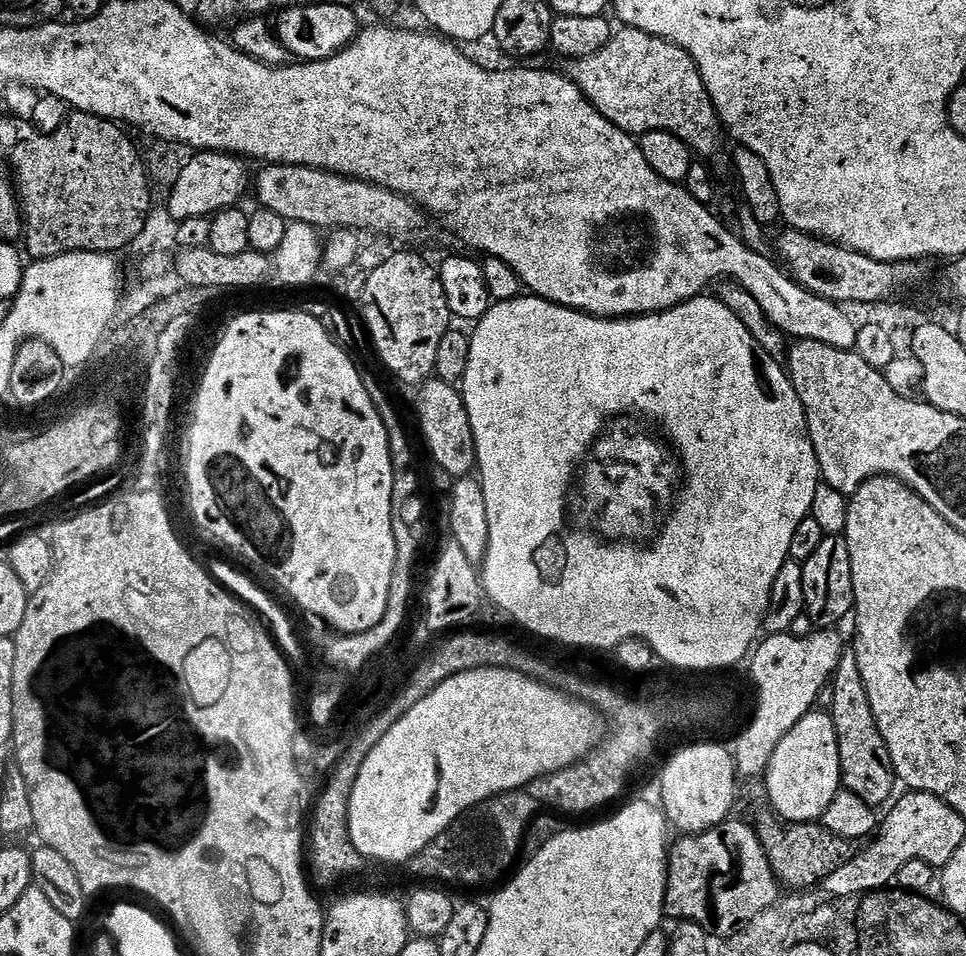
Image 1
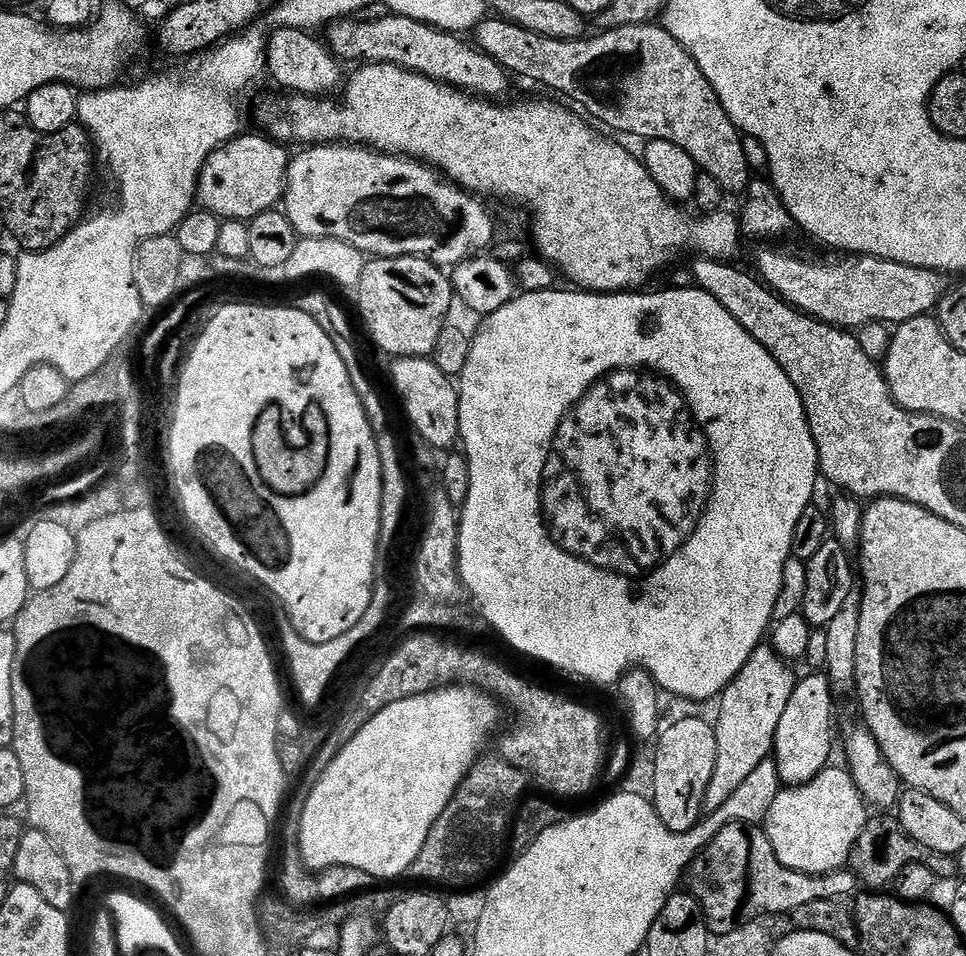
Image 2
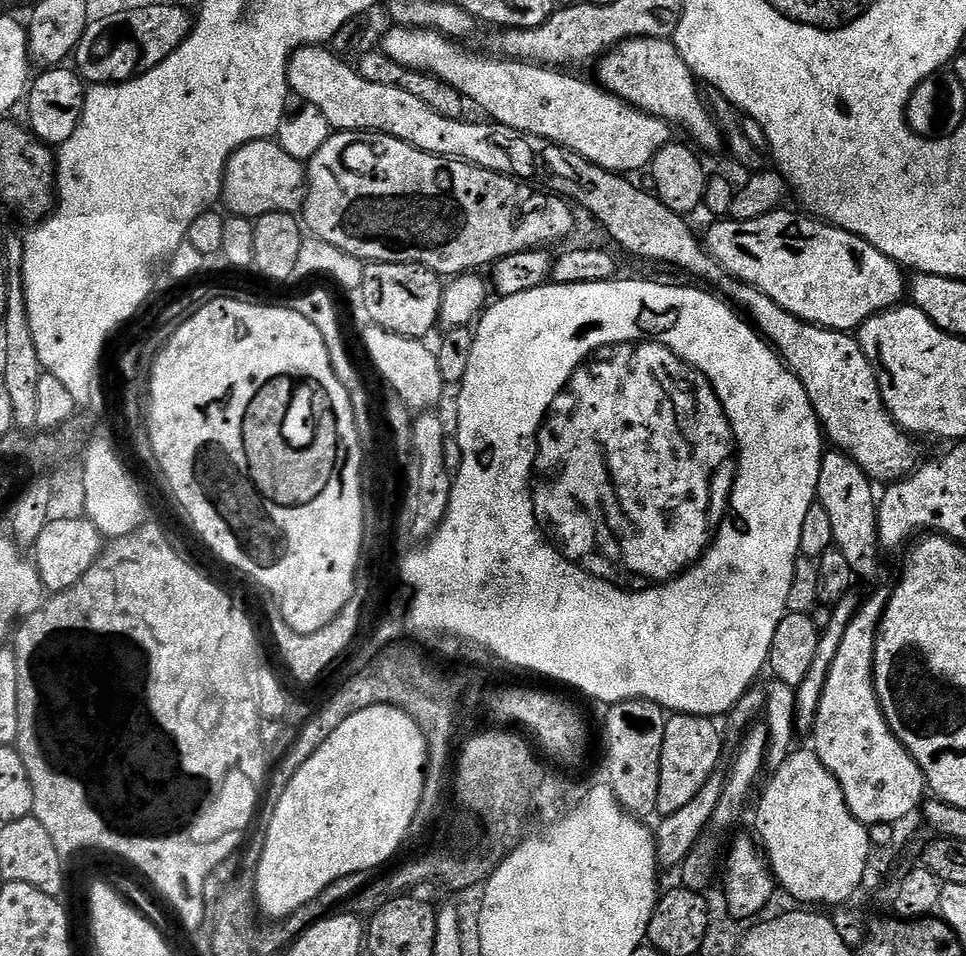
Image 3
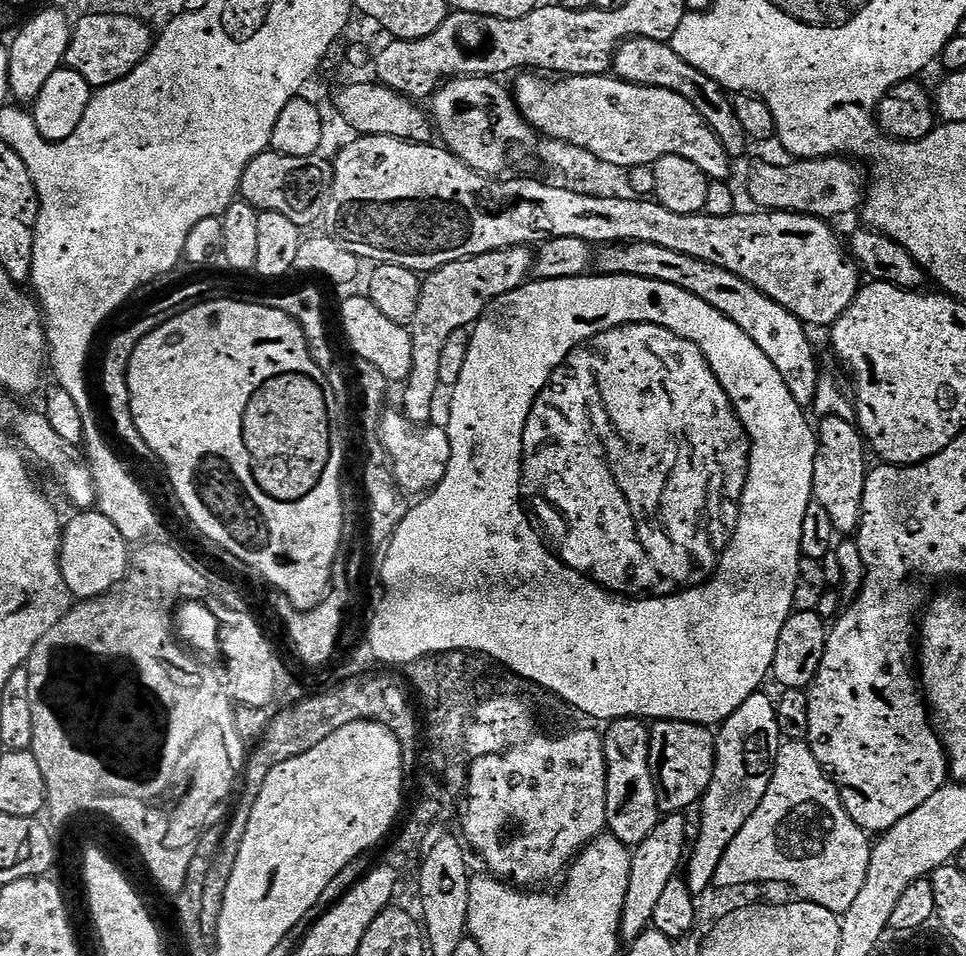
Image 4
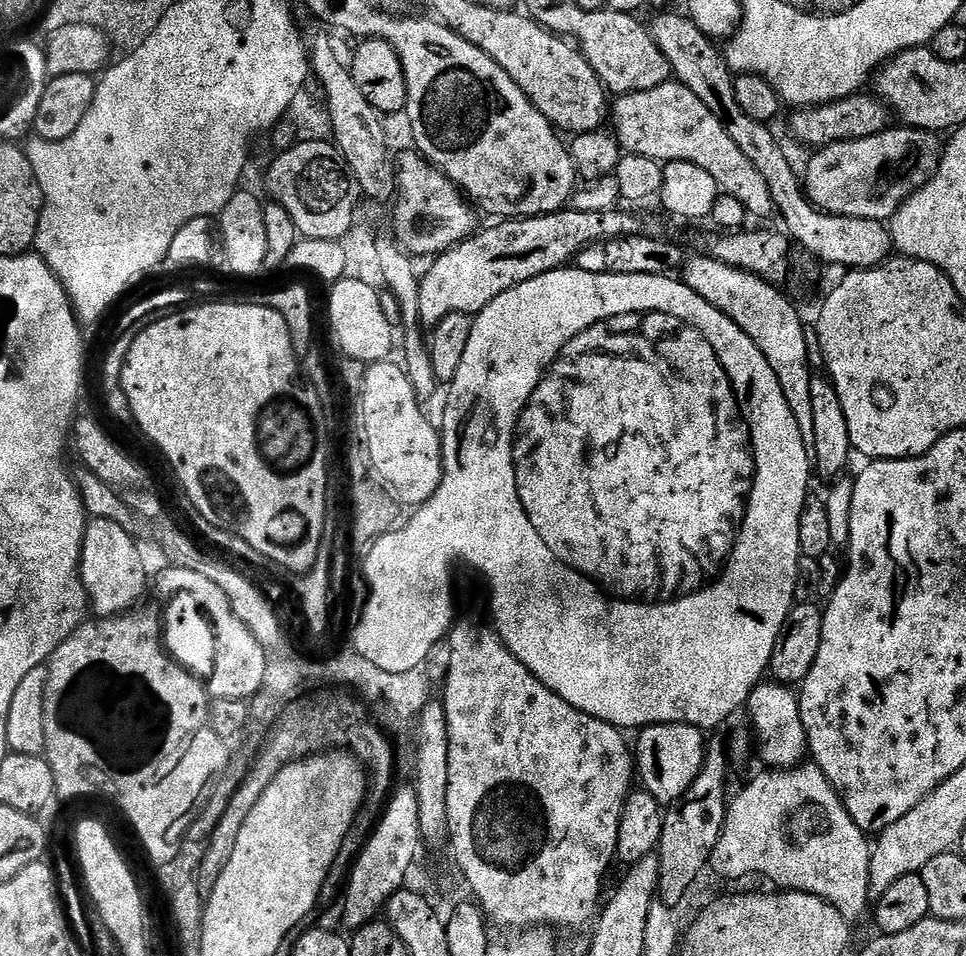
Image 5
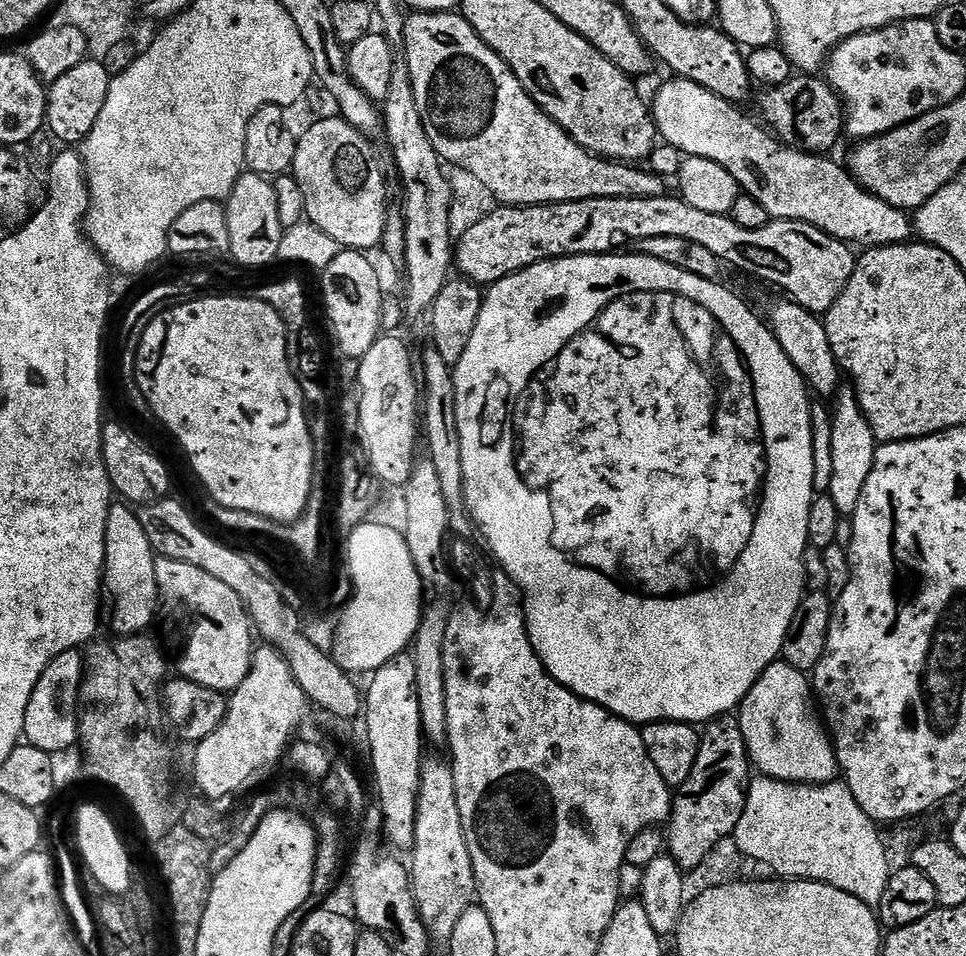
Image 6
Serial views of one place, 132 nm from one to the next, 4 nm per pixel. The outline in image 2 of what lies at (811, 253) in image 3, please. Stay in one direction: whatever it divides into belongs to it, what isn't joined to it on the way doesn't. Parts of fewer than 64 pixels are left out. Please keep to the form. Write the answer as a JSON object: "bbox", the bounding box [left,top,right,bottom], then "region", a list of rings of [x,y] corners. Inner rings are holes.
{"bbox":[755,246,950,330],"region":[[[780,246],[761,248],[755,271],[763,283],[797,312],[845,330],[859,330],[868,323],[899,326],[907,320],[918,320],[935,313],[941,298],[950,291],[949,277],[933,268],[915,268],[859,254],[824,254],[828,256],[821,260],[807,260],[783,252]]]}

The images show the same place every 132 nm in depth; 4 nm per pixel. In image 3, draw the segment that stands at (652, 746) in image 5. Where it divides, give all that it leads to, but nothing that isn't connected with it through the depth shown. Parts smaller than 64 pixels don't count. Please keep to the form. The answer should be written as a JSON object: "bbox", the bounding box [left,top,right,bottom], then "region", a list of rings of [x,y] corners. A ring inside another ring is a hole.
{"bbox":[656,714,720,817],"region":[[[672,714],[668,716],[666,738],[662,742],[662,762],[658,774],[658,806],[656,812],[661,817],[674,814],[687,806],[706,786],[711,776],[717,775],[720,764],[720,732],[713,721],[706,716],[686,716]]]}

